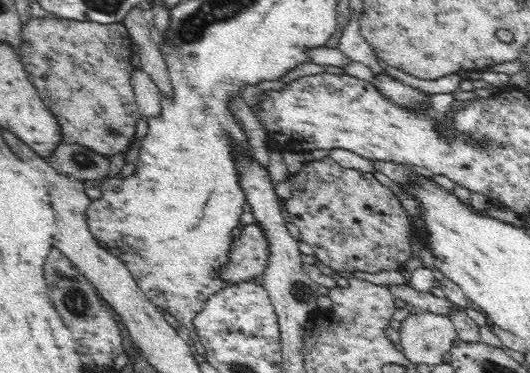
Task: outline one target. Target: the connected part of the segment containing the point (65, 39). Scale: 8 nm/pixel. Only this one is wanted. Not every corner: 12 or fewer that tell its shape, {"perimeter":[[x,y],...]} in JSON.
{"perimeter":[[33,17],[17,49],[62,139],[127,153],[123,23]]}

